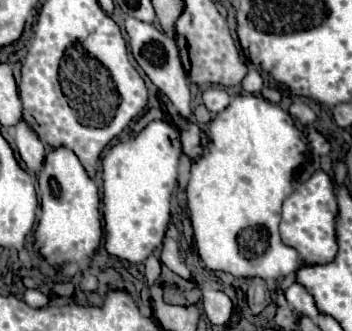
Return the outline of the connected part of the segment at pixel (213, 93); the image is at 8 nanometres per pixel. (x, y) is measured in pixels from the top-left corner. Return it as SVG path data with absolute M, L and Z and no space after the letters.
M208 87L202 93L202 101L204 101L204 105L208 107L210 113L220 113L222 109L226 109L226 105L230 101L230 95L220 87Z

